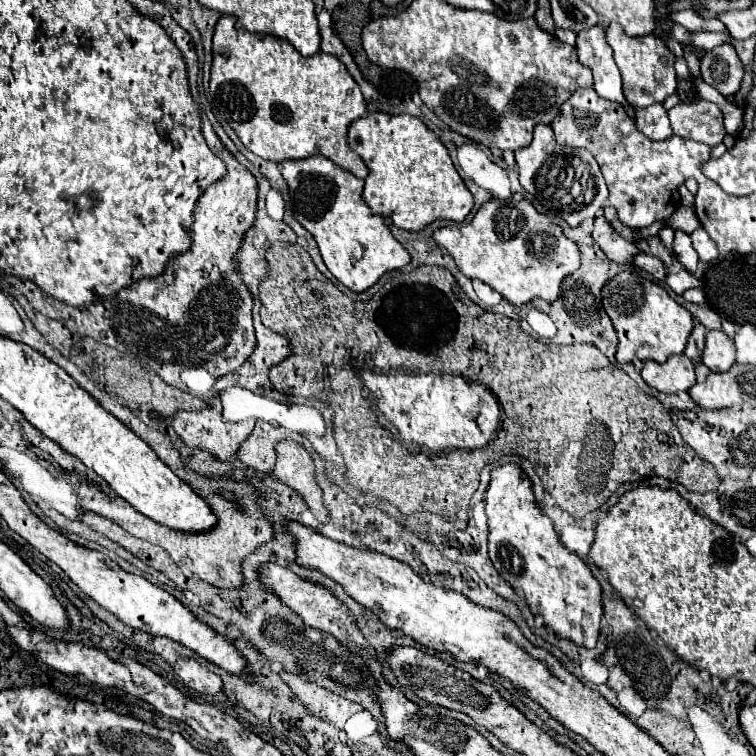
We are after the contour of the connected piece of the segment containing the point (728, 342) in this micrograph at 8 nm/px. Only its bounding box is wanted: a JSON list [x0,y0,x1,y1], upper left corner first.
[702,331,736,373]

